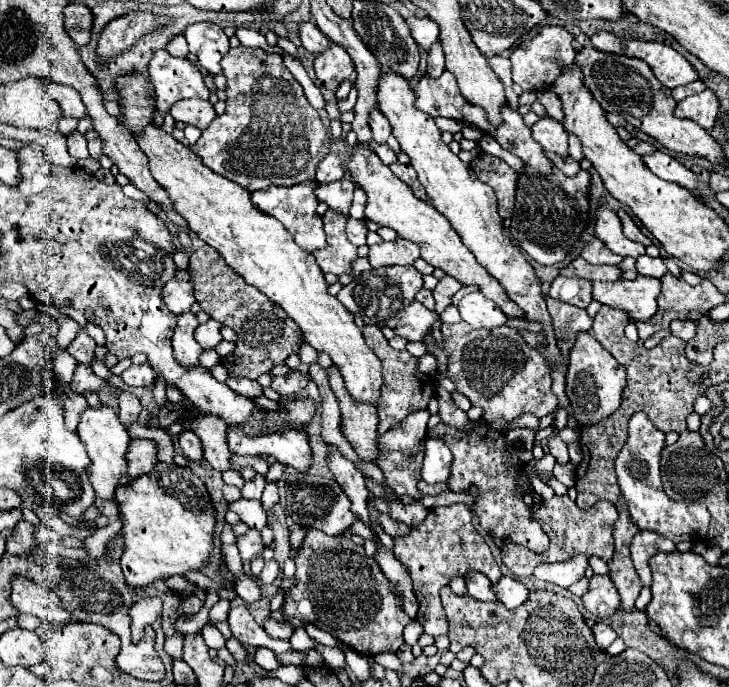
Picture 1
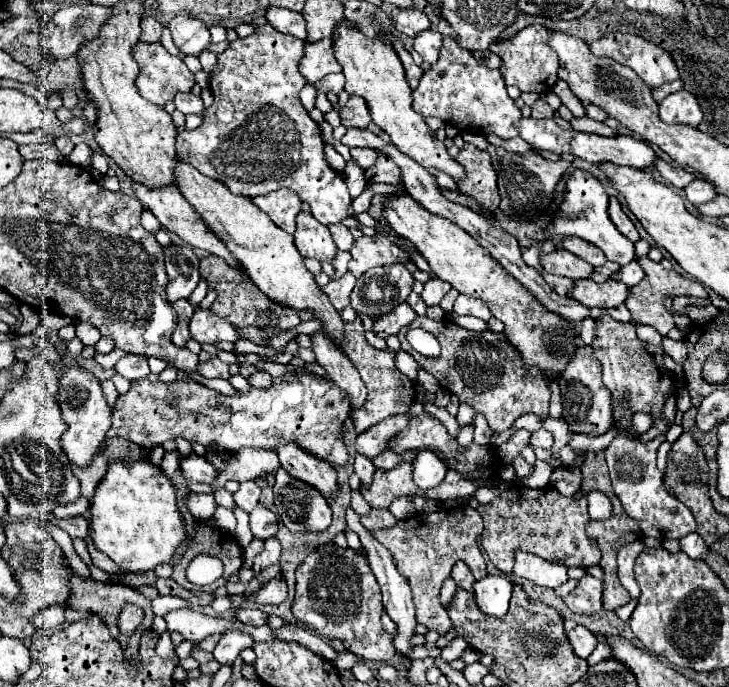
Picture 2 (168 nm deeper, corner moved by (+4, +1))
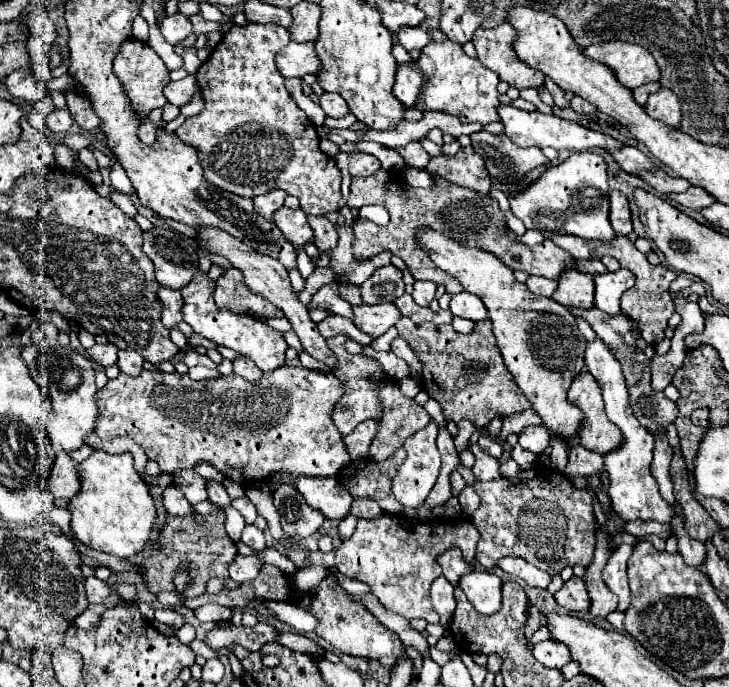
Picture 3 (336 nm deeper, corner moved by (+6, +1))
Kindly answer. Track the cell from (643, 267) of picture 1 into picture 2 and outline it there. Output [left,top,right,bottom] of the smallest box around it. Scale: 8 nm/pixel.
[614,260,644,286]

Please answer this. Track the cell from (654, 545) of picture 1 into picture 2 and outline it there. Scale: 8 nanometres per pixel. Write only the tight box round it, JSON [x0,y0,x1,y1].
[618,540,646,598]

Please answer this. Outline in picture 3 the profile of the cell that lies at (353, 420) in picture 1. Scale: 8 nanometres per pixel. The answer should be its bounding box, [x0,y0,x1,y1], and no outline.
[196,228,336,366]

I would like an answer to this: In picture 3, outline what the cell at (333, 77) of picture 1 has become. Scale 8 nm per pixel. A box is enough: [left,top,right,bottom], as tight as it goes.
[276,42,320,78]

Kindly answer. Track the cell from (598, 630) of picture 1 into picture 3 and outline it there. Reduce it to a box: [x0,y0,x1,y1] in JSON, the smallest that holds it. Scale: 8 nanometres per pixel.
[532,640,570,668]

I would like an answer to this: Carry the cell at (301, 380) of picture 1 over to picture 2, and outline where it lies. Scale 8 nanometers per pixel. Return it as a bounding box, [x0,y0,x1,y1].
[248,372,274,388]

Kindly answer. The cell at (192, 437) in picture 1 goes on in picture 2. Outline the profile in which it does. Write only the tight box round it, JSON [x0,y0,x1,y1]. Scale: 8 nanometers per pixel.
[180,452,216,482]

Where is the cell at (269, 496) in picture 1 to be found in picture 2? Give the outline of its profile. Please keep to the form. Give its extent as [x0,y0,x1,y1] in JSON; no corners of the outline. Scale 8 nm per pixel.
[250,504,279,540]

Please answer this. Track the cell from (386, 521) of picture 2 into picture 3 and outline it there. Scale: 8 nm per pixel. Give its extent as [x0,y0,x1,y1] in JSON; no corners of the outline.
[350,500,382,520]

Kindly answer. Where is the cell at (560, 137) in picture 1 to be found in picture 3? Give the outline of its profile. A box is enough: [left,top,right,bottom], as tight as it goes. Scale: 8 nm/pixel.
[498,104,622,152]

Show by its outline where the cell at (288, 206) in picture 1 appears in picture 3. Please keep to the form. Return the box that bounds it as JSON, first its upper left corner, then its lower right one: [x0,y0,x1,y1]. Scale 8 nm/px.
[254,190,288,220]

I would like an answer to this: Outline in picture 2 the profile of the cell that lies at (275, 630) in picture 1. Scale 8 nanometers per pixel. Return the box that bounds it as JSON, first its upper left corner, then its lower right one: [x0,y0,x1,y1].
[236,608,268,626]

